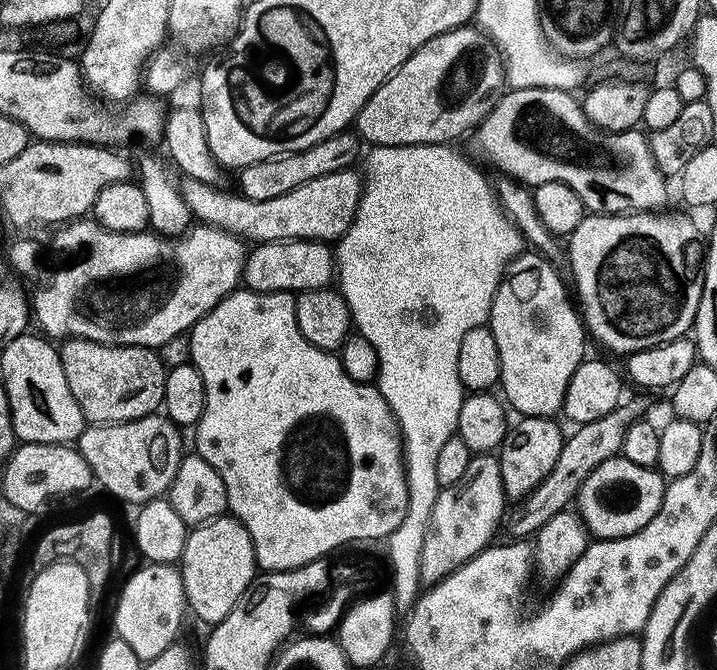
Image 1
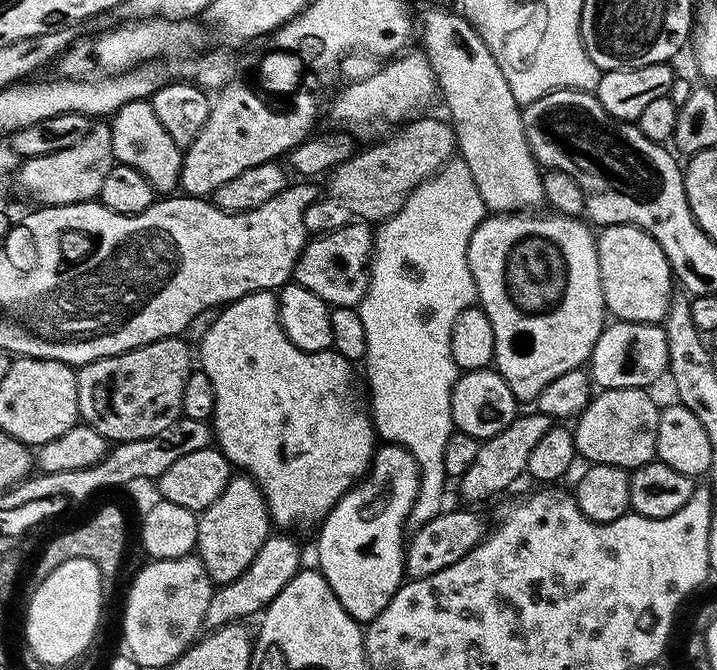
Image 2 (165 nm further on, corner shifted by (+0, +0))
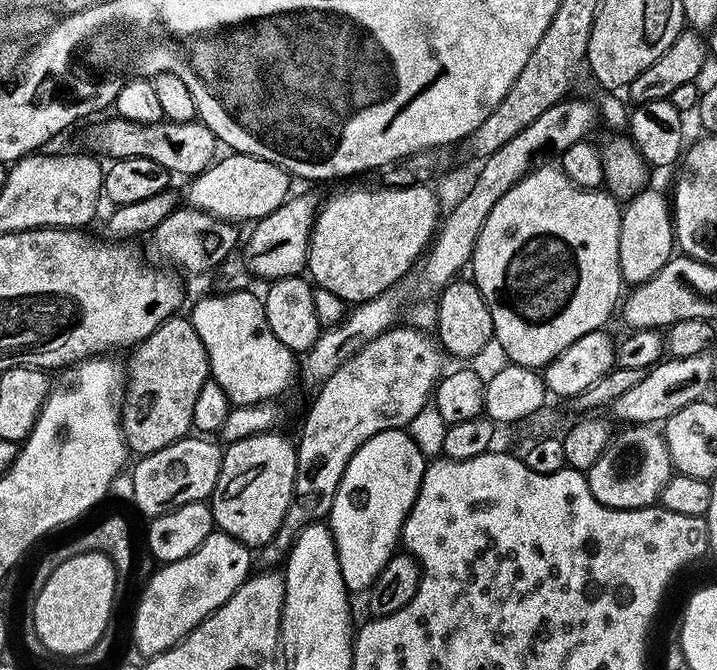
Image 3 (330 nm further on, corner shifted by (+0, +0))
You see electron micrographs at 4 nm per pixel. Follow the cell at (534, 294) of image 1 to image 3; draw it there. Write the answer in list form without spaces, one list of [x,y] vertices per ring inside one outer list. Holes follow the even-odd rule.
[[[555,163],[544,164],[541,168],[539,166],[533,167],[528,175],[523,176],[509,192],[502,194],[502,198],[494,206],[494,210],[490,210],[490,214],[478,234],[478,242],[472,251],[470,276],[478,286],[482,298],[490,310],[490,318],[494,322],[492,335],[495,343],[497,345],[500,343],[501,350],[509,356],[507,359],[511,363],[520,367],[543,370],[548,367],[550,361],[558,358],[558,354],[562,354],[562,350],[566,350],[566,346],[578,342],[578,338],[582,338],[582,334],[601,331],[605,327],[604,323],[611,318],[612,311],[615,308],[617,311],[622,300],[622,291],[620,292],[622,277],[618,262],[621,211],[622,208],[617,197],[604,190],[589,190],[574,186],[574,182],[570,182],[570,178],[566,178],[564,171]]]

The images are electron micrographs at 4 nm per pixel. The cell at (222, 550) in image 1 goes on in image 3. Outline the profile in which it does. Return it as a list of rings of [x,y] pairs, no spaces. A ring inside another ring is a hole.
[[[276,430],[262,432],[227,445],[216,491],[210,497],[215,527],[253,550],[263,549],[276,537],[292,501],[296,481],[296,444],[279,434]]]

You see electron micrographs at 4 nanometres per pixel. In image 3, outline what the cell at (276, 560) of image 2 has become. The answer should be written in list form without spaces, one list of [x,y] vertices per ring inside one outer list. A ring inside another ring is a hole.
[[[393,326],[366,346],[362,346],[362,350],[358,350],[349,360],[342,362],[342,366],[338,366],[338,370],[334,370],[334,374],[330,374],[330,378],[326,378],[317,387],[320,389],[317,390],[316,397],[313,398],[312,405],[304,416],[300,440],[298,439],[296,444],[296,481],[292,501],[282,526],[276,531],[276,537],[262,549],[264,560],[268,563],[265,565],[276,566],[276,563],[279,565],[287,557],[288,549],[291,548],[301,528],[306,524],[323,521],[332,511],[334,494],[342,482],[342,474],[350,458],[354,458],[356,451],[367,440],[388,428],[407,429],[408,423],[429,403],[436,382],[442,375],[442,367],[440,368],[442,349],[427,331],[415,326],[400,327]]]

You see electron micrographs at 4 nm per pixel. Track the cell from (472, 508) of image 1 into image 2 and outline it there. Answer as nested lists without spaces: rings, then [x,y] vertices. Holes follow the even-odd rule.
[[[539,412],[517,415],[516,420],[490,439],[481,441],[477,457],[466,474],[459,477],[460,494],[468,502],[478,502],[512,485],[527,471],[530,451],[535,443],[554,426],[553,419]]]

